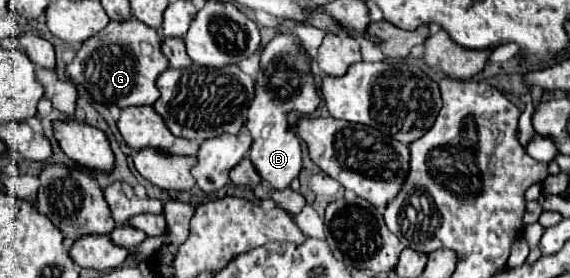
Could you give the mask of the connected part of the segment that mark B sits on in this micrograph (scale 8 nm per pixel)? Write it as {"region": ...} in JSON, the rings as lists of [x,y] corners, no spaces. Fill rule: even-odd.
{"region":[[[276,34],[260,54],[260,72],[256,98],[248,110],[246,126],[252,134],[250,160],[260,178],[274,190],[284,190],[298,176],[302,168],[302,148],[296,134],[288,134],[286,112],[296,110],[300,114],[312,114],[320,96],[316,92],[316,78],[310,70],[310,60],[296,36]]]}

